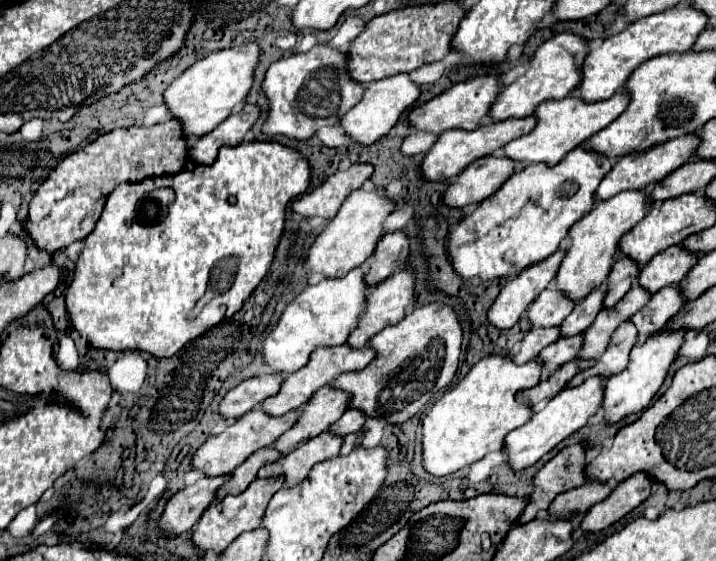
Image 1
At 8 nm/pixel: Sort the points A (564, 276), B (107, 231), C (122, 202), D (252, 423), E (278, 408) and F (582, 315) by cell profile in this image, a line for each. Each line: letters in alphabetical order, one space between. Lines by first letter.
A
B C
D
E
F

